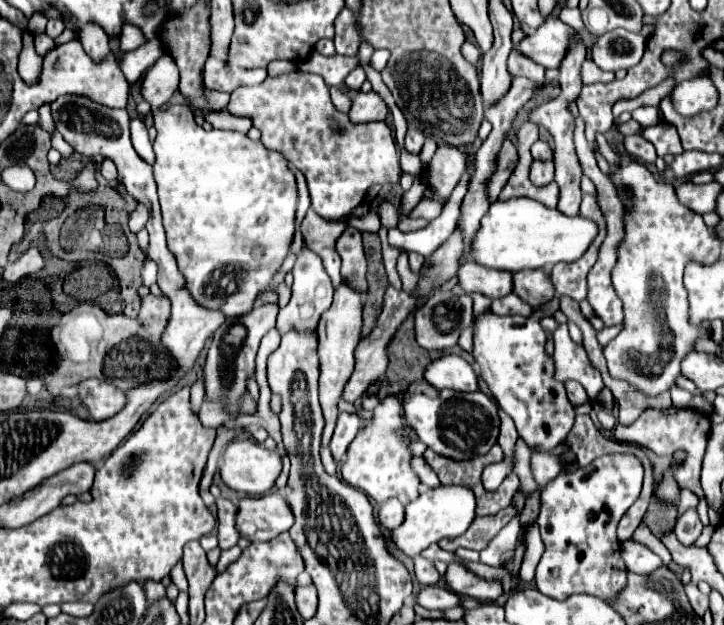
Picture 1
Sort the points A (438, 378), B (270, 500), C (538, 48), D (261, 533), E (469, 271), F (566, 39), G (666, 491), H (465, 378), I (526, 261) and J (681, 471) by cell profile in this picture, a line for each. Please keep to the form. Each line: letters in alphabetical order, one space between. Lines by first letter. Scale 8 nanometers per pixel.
A H
B D
C F
E
G
I
J

